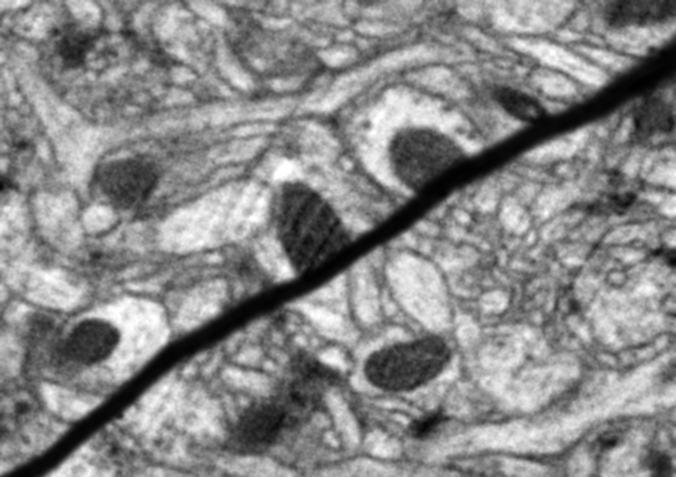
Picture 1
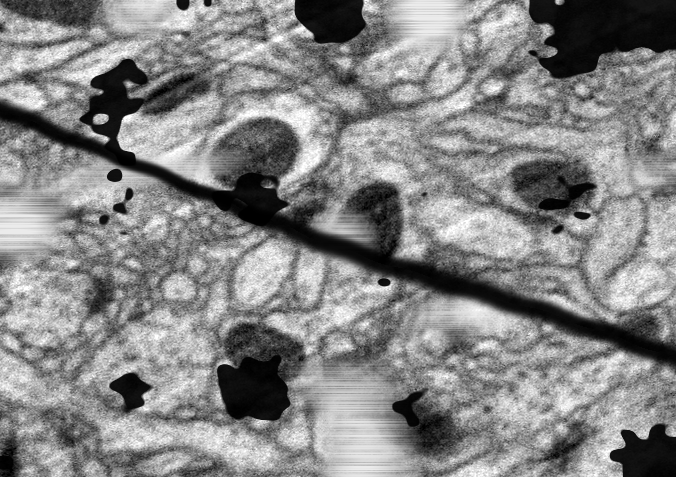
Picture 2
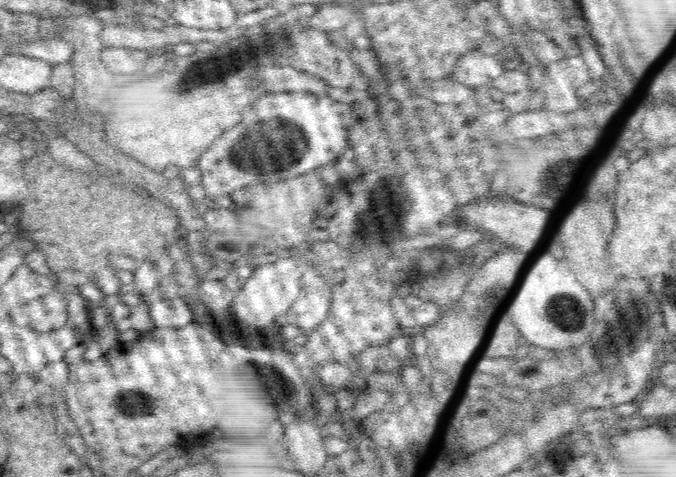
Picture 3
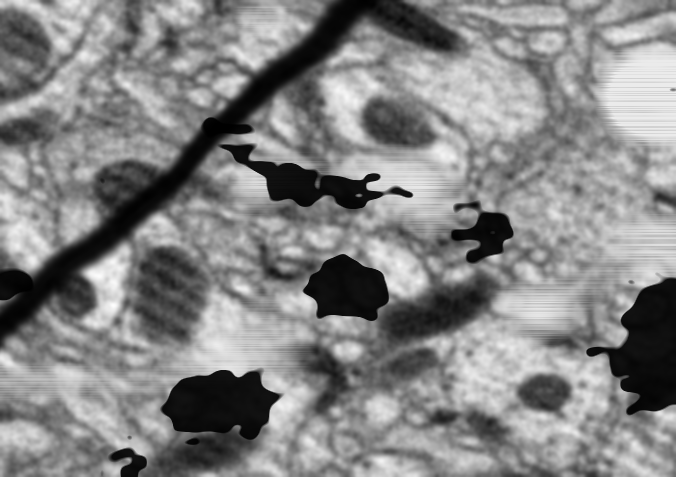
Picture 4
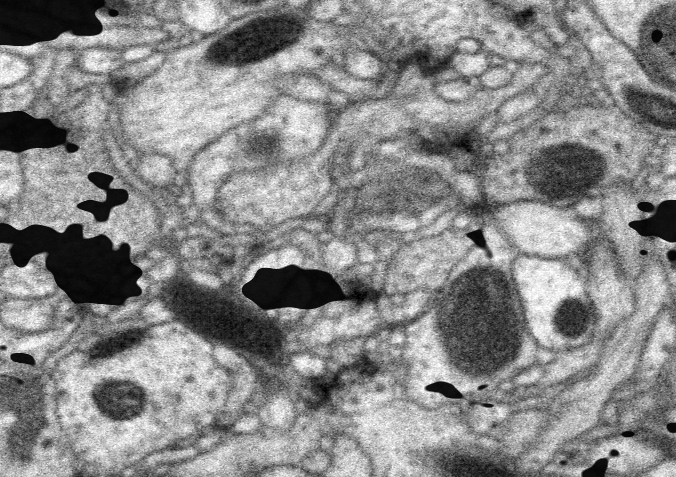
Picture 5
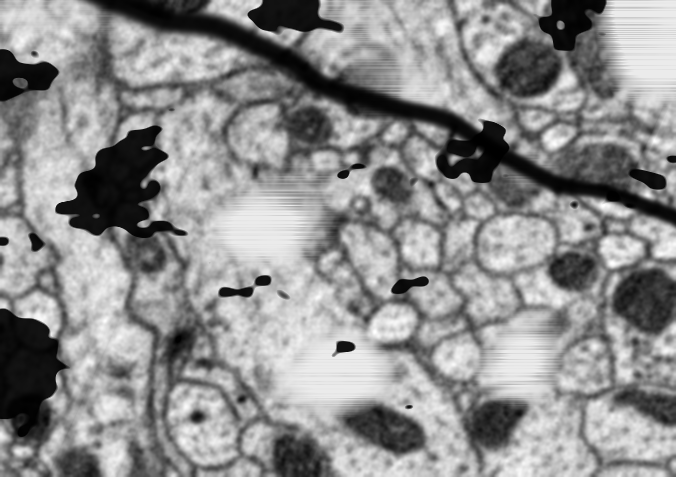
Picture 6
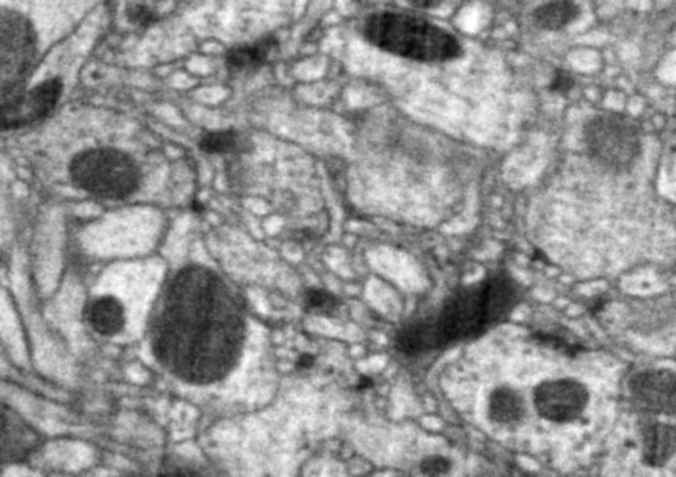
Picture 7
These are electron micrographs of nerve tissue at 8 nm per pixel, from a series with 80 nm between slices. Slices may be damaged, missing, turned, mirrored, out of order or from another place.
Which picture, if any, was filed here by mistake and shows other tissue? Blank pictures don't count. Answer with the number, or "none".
6

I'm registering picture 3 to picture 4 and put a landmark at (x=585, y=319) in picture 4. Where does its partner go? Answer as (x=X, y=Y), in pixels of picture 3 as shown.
(x=87, y=328)

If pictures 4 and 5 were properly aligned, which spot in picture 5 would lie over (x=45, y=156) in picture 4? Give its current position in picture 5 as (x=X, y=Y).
(x=649, y=138)

